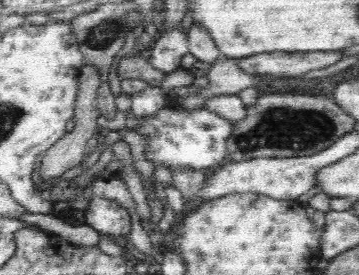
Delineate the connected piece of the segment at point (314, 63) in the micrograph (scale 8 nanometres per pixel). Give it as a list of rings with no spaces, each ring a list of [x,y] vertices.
[[[271,52],[239,58],[236,63],[243,72],[250,75],[297,76],[315,68],[325,68],[339,60],[339,52]]]

